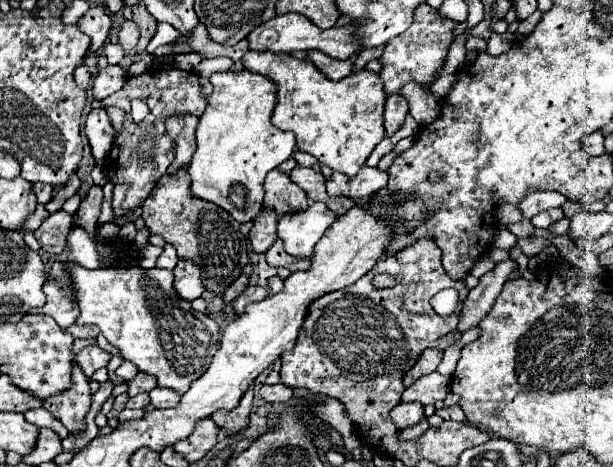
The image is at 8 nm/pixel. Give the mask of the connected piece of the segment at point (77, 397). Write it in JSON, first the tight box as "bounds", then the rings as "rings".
{"bounds":[43,366,91,434],"rings":[[[73,366],[73,386],[71,390],[59,394],[57,398],[47,398],[43,404],[45,410],[49,410],[59,422],[69,430],[69,434],[81,434],[85,432],[85,416],[91,408],[91,390],[89,390],[89,378],[79,370],[79,366]]]}

